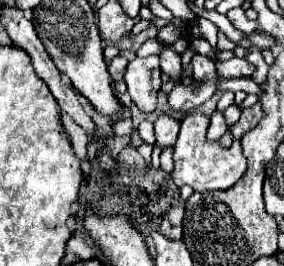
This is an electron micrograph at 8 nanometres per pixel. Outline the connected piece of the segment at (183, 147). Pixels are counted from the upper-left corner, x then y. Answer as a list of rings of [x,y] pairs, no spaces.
[[[196,109],[186,113],[180,123],[178,141],[174,145],[174,173],[172,173],[172,179],[178,187],[190,185],[198,193],[226,191],[234,187],[234,183],[238,183],[246,171],[246,157],[242,153],[240,139],[234,139],[230,147],[222,147],[220,141],[208,141],[206,137],[208,125],[210,117]]]

